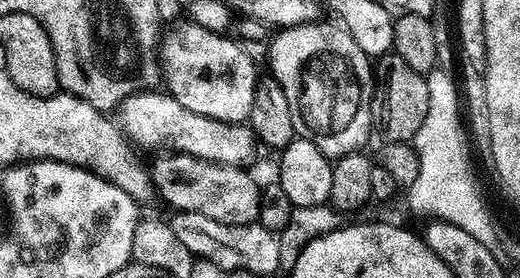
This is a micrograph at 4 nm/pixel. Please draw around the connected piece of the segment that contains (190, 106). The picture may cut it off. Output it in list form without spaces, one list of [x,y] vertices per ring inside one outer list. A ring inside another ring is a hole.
[[[184,22],[172,32],[172,40],[162,44],[162,72],[166,77],[167,91],[186,110],[227,124],[245,123],[252,115],[257,61],[245,54],[240,45],[227,35],[211,32],[202,26]]]

